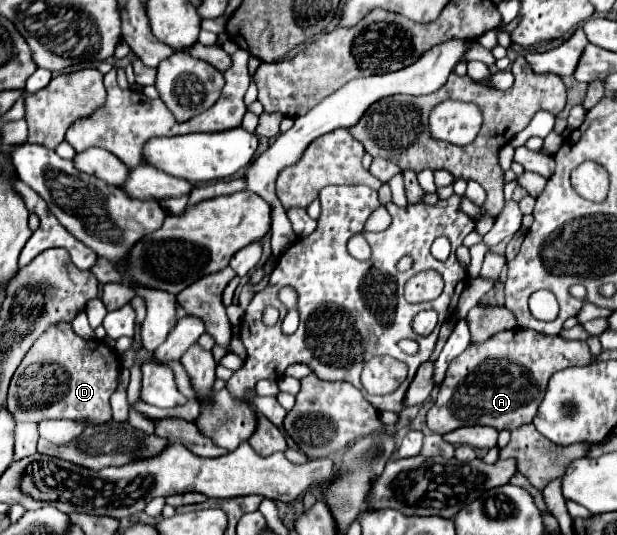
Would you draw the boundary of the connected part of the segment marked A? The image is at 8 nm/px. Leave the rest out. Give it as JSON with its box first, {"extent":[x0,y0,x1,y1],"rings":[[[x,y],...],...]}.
{"extent":[427,328,591,434],"rings":[[[525,328],[499,332],[487,342],[469,346],[463,354],[453,358],[445,382],[439,386],[437,402],[427,412],[427,426],[437,434],[475,424],[495,430],[515,430],[535,418],[551,374],[569,366],[587,366],[589,362],[591,354],[587,342],[563,340],[561,336]]]}

